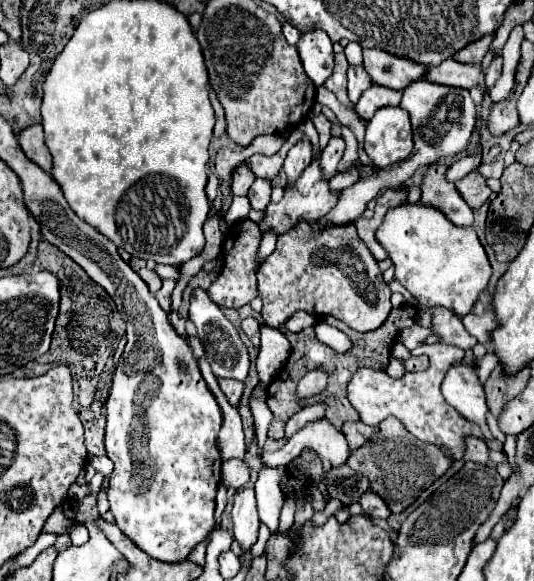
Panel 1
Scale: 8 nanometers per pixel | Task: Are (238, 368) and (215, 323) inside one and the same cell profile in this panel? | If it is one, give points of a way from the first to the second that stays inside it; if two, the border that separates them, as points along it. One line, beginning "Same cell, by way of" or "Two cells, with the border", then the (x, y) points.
Same cell, by way of (241, 365), (242, 351), (228, 328)

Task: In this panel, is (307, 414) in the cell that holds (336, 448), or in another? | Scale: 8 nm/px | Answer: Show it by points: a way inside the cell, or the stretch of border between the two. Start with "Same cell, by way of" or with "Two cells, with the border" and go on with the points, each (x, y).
Two cells, with the border (288, 440), (308, 423), (324, 417)

